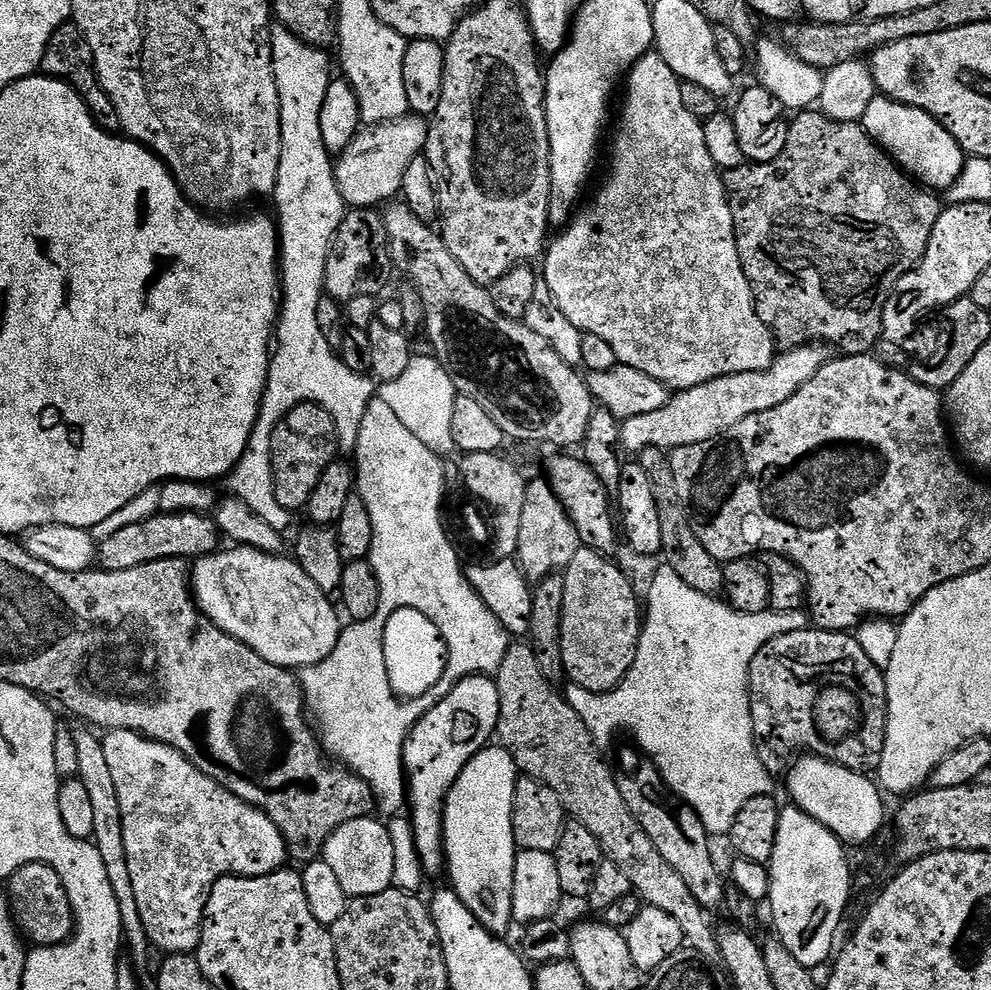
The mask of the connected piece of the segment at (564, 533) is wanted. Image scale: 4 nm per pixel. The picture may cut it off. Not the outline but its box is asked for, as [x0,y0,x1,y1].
[514,479,581,582]

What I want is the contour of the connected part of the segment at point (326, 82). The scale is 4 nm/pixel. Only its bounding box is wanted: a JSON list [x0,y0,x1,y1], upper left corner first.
[230,26,374,530]

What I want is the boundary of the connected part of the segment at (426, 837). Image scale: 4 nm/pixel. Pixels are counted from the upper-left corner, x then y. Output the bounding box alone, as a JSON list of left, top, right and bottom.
[404,675,499,877]

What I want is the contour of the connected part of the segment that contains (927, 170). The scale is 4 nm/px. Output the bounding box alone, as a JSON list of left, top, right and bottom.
[862,94,966,190]

